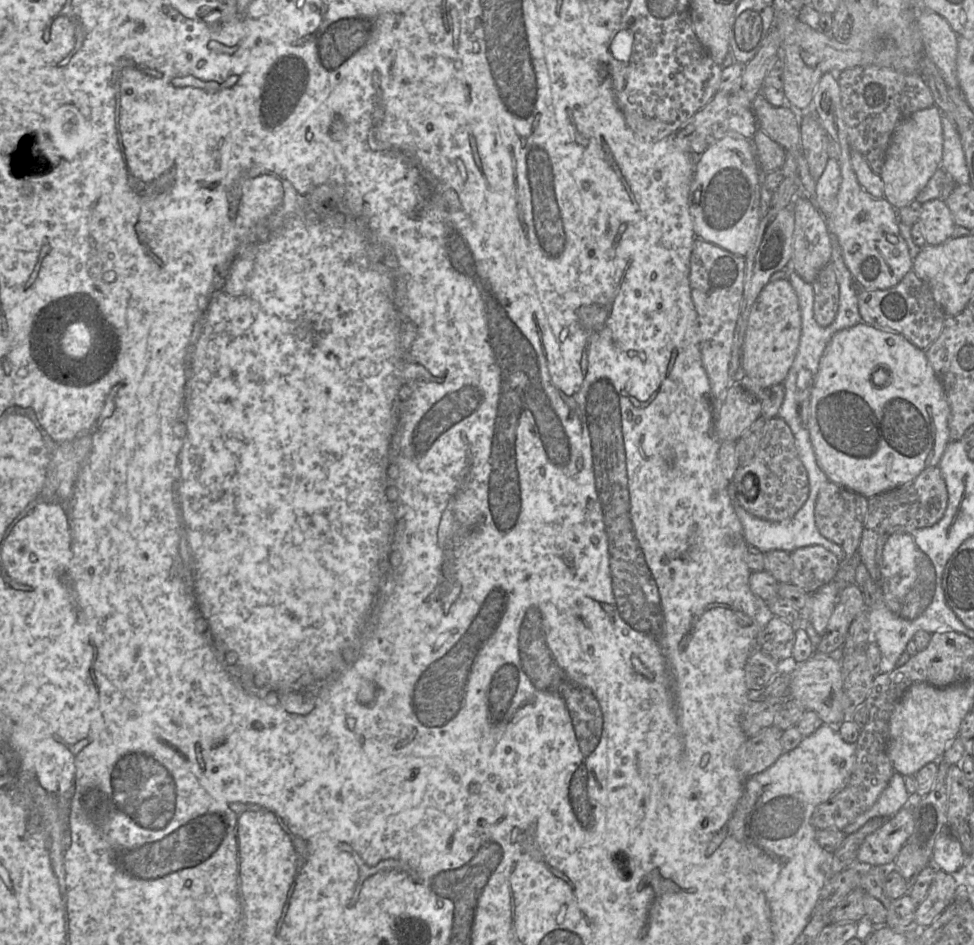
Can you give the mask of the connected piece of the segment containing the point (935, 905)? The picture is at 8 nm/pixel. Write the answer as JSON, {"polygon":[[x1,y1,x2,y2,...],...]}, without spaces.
{"polygon":[[936,869,927,896,917,905,914,928,929,926,953,901,958,899,958,885,950,873]]}

